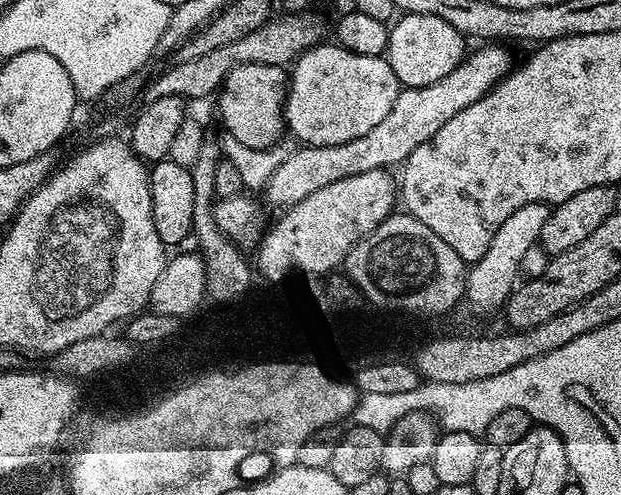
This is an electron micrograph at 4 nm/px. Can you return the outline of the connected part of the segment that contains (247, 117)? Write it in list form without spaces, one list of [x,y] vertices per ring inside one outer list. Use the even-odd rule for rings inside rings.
[[[252,63],[238,65],[228,73],[216,94],[218,117],[232,139],[240,139],[244,147],[270,149],[283,140],[286,129],[286,91],[288,73],[281,65]]]

